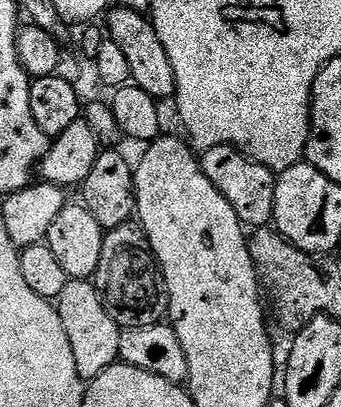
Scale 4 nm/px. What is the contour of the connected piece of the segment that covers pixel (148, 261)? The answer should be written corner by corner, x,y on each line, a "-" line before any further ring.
130,222
118,228
108,229
103,242
103,254
99,254
99,266
91,277
97,292
111,318
122,329
138,328
141,324
158,323
155,313
163,308
163,281
157,257
154,256
144,228

